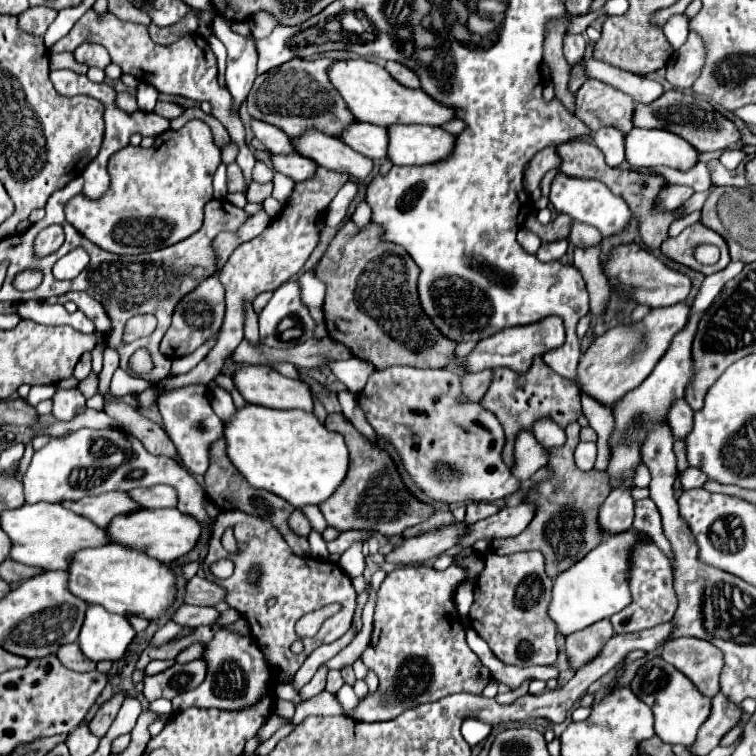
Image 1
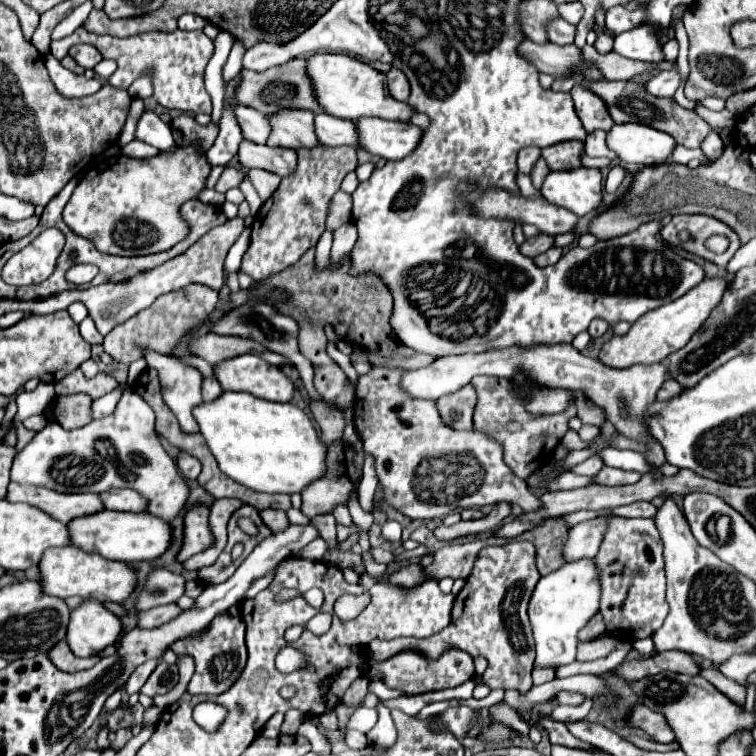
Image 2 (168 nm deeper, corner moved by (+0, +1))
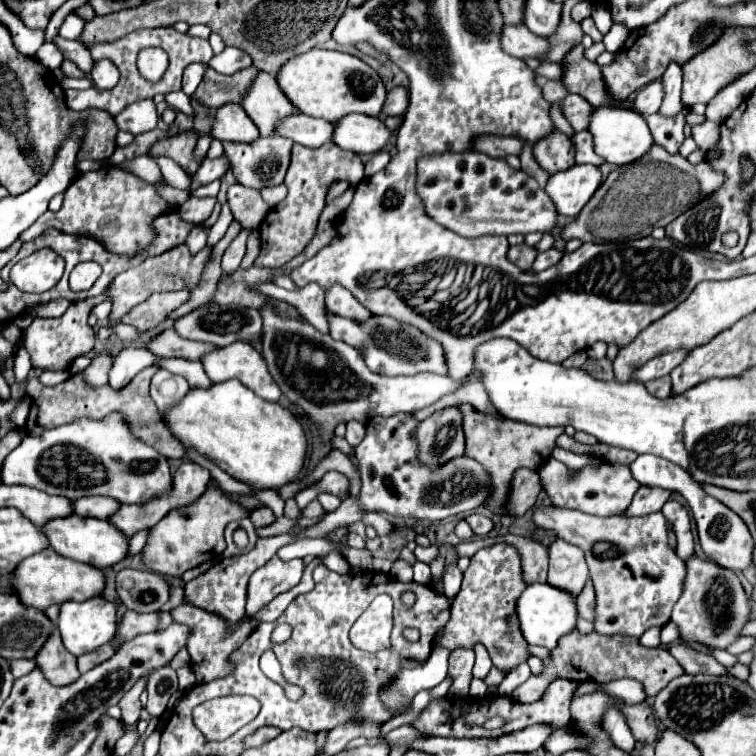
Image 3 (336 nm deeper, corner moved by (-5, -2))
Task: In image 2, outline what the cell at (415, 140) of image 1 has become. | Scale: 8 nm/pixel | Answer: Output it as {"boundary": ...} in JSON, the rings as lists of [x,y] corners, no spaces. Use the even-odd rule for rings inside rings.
{"boundary":[[[363,117],[355,125],[359,129],[363,149],[387,161],[405,159],[417,149],[423,137],[423,129],[411,123]]]}

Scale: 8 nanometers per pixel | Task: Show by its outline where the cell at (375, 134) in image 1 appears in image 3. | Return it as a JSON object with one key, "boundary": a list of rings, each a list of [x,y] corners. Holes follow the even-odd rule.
{"boundary":[[[294,114],[280,118],[274,124],[274,132],[282,138],[290,138],[292,142],[298,142],[308,148],[320,148],[322,144],[330,142],[332,138],[332,124],[320,118]]]}

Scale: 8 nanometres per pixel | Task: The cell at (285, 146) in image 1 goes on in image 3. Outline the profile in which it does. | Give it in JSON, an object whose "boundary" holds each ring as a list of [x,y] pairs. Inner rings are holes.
{"boundary":[[[228,102],[216,110],[212,122],[212,138],[230,142],[252,142],[258,136],[260,132],[254,128],[252,120],[248,120],[248,114],[240,104]]]}

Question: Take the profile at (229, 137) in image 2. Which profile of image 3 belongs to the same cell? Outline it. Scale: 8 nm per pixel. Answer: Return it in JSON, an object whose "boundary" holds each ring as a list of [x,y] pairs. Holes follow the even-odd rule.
{"boundary":[[[226,156],[218,158],[218,160],[204,158],[202,164],[200,164],[200,168],[198,168],[198,172],[192,176],[192,188],[200,188],[204,184],[210,184],[214,180],[220,180],[224,176],[226,168],[228,168]]]}

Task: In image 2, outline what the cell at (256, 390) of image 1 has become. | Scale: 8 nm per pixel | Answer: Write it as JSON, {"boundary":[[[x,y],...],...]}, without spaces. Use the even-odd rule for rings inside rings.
{"boundary":[[[239,355],[215,365],[213,369],[223,391],[243,391],[277,403],[293,401],[293,381],[279,367],[259,359],[257,355]]]}

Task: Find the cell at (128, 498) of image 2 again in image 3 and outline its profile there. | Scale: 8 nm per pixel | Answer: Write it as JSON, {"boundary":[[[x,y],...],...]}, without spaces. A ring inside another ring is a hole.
{"boundary":[[[84,496],[72,502],[72,510],[76,516],[100,518],[100,520],[106,520],[118,506],[120,502],[108,500],[106,496]]]}

